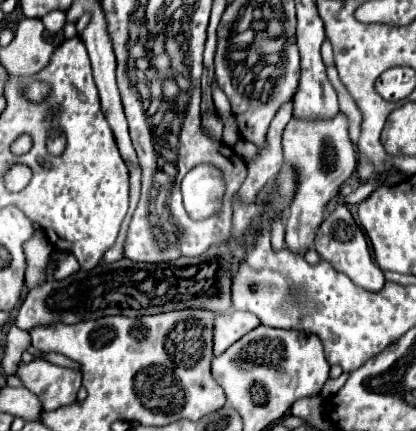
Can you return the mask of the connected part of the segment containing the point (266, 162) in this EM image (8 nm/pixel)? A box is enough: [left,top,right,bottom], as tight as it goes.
[238,102,292,204]

